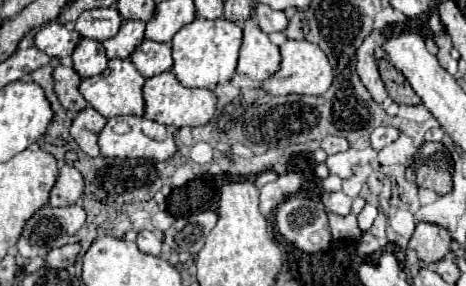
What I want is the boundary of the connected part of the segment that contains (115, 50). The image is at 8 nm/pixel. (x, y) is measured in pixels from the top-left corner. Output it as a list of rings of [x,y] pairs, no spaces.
[[[124,21],[118,35],[104,41],[108,59],[114,59],[114,57],[128,59],[134,53],[134,49],[142,43],[144,29],[146,29],[144,21]]]

